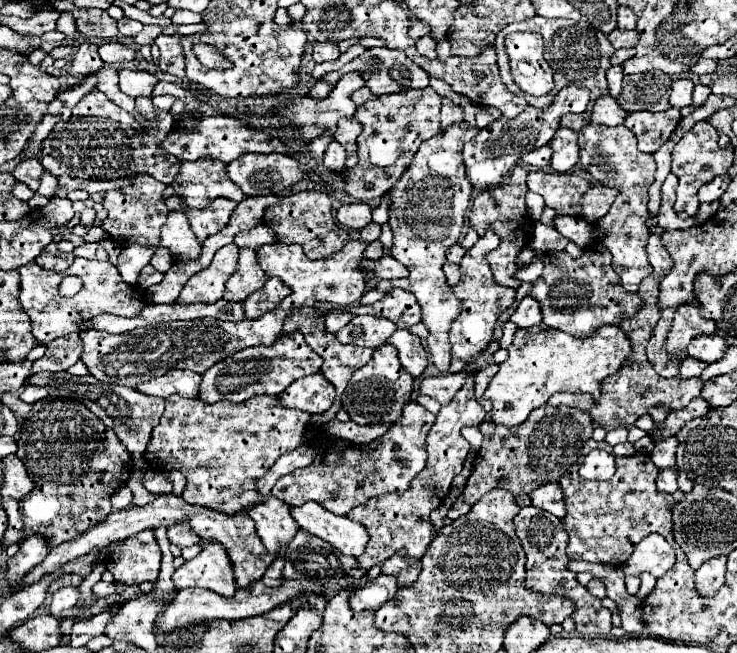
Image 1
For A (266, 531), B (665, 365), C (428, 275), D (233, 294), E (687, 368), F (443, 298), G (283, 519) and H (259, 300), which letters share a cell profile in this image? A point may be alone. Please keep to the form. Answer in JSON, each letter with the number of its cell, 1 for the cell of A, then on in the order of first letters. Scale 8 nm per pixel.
{"A":1,"B":2,"C":3,"D":4,"E":5,"F":3,"G":1,"H":6}

